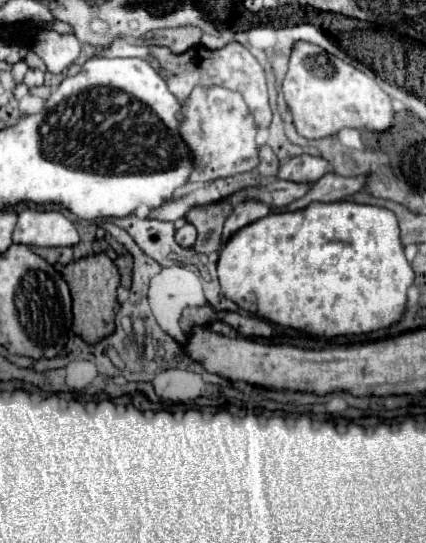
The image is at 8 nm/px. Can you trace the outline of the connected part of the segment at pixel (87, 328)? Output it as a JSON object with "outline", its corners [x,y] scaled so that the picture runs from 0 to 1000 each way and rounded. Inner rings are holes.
{"outline":[[[223,466],[190,473],[162,488],[129,484],[129,495],[148,506],[167,532],[171,547],[171,610],[190,617],[204,632],[228,632],[270,606],[270,558],[275,558],[275,525],[279,499],[251,466]]]}

